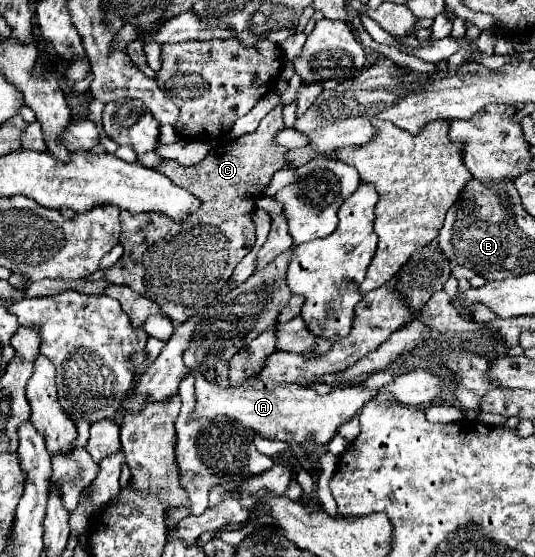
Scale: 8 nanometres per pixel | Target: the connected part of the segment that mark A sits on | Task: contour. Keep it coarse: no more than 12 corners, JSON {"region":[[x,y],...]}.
{"region":[[196,372],[192,418],[228,416],[264,438],[330,442],[378,394],[348,386],[320,396]]}

